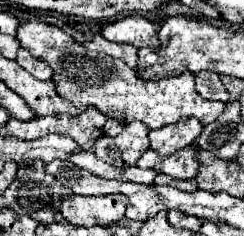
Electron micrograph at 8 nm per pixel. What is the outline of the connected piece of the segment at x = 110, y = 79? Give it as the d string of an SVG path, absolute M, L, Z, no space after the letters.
M37 20L21 22L17 30L17 40L23 48L29 48L29 52L37 60L43 60L53 68L51 80L55 82L55 90L63 98L71 100L75 106L91 104L107 118L119 118L123 122L141 120L149 128L161 128L185 118L197 118L205 126L225 110L223 102L211 102L197 94L191 72L183 72L179 76L163 78L157 82L141 80L135 70L129 68L123 60L105 56L101 52L89 52L83 44L75 42L57 26Z

